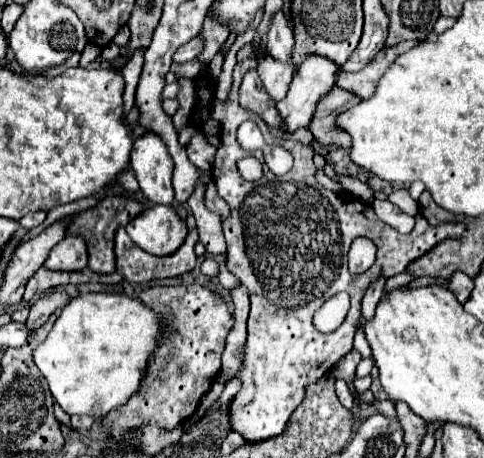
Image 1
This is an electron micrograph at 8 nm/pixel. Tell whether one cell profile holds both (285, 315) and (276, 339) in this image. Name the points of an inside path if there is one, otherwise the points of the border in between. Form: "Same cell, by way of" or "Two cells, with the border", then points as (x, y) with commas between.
Same cell, by way of (275, 326)

